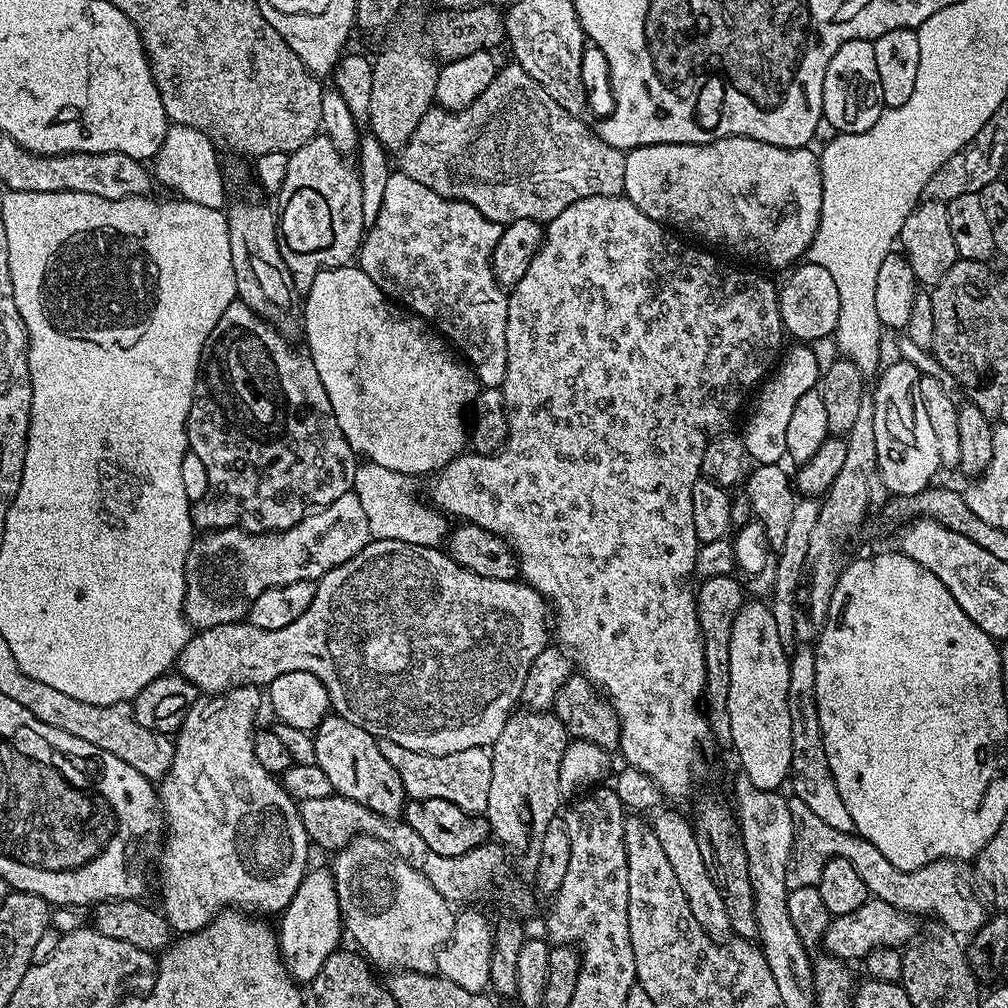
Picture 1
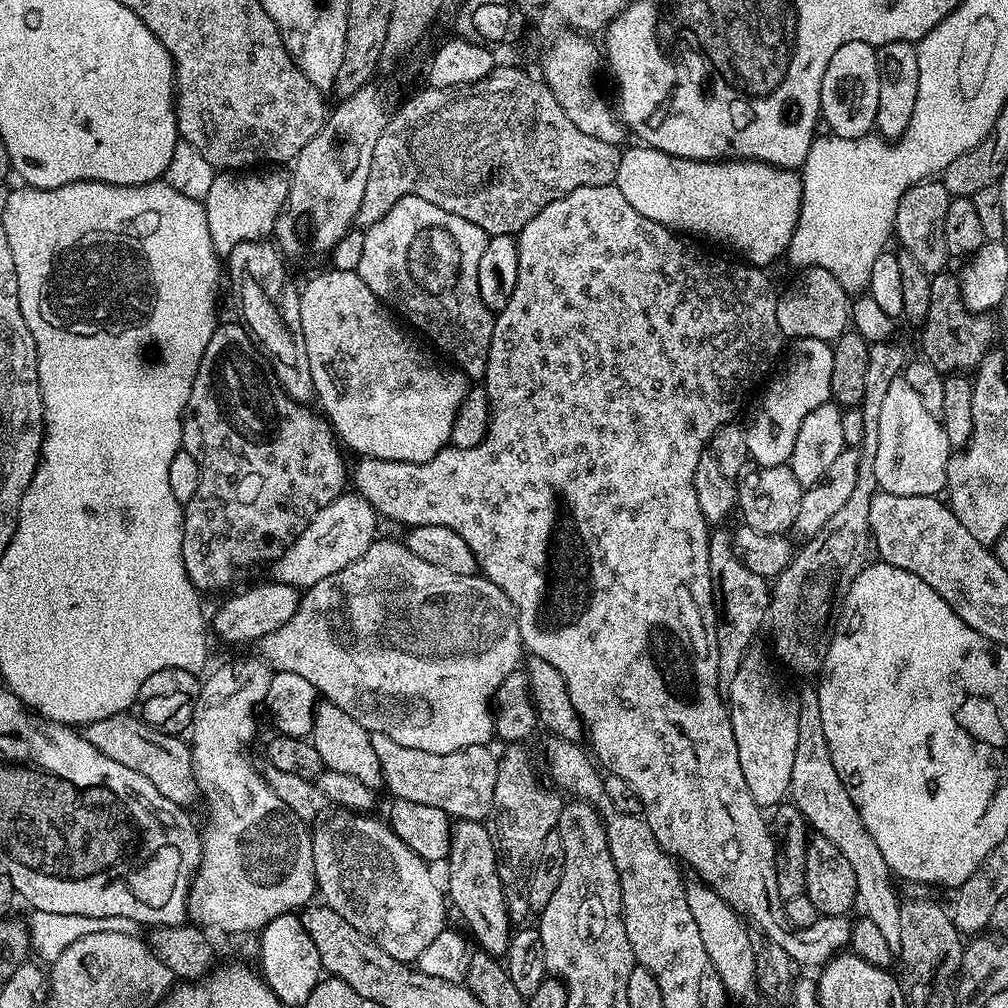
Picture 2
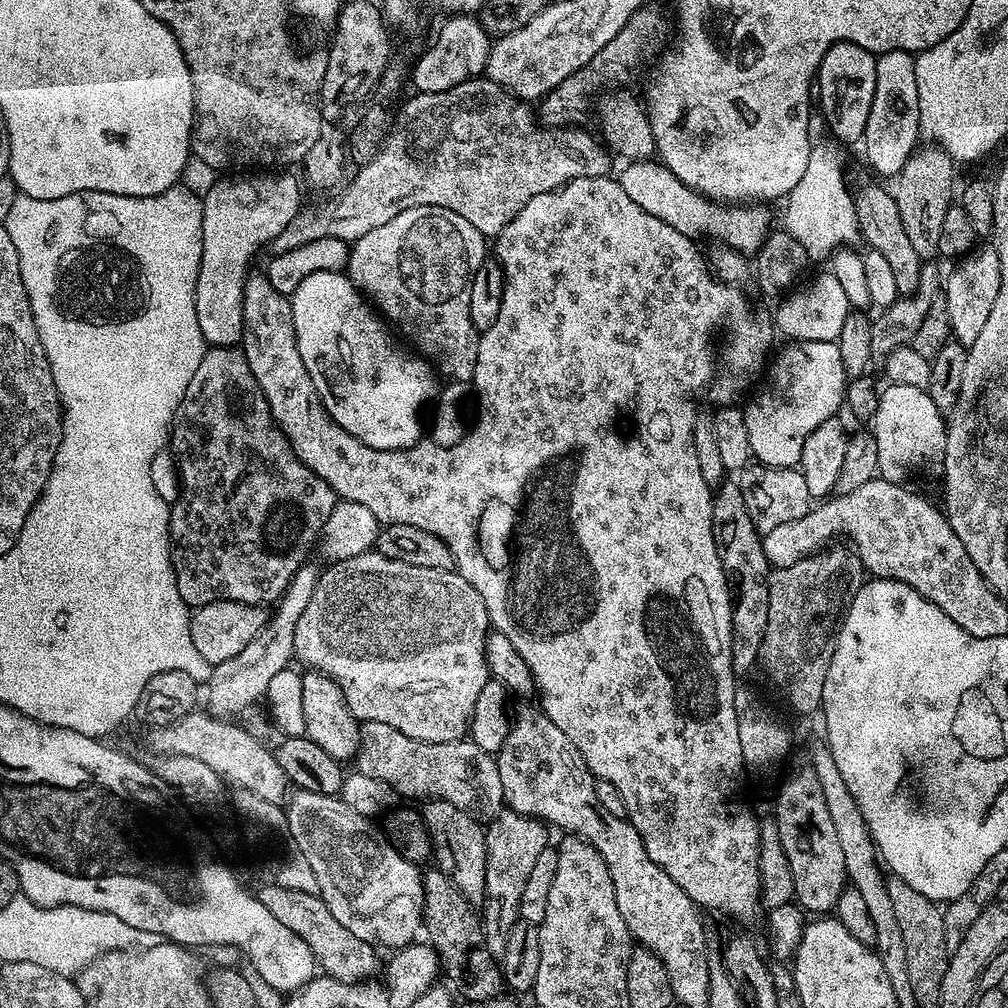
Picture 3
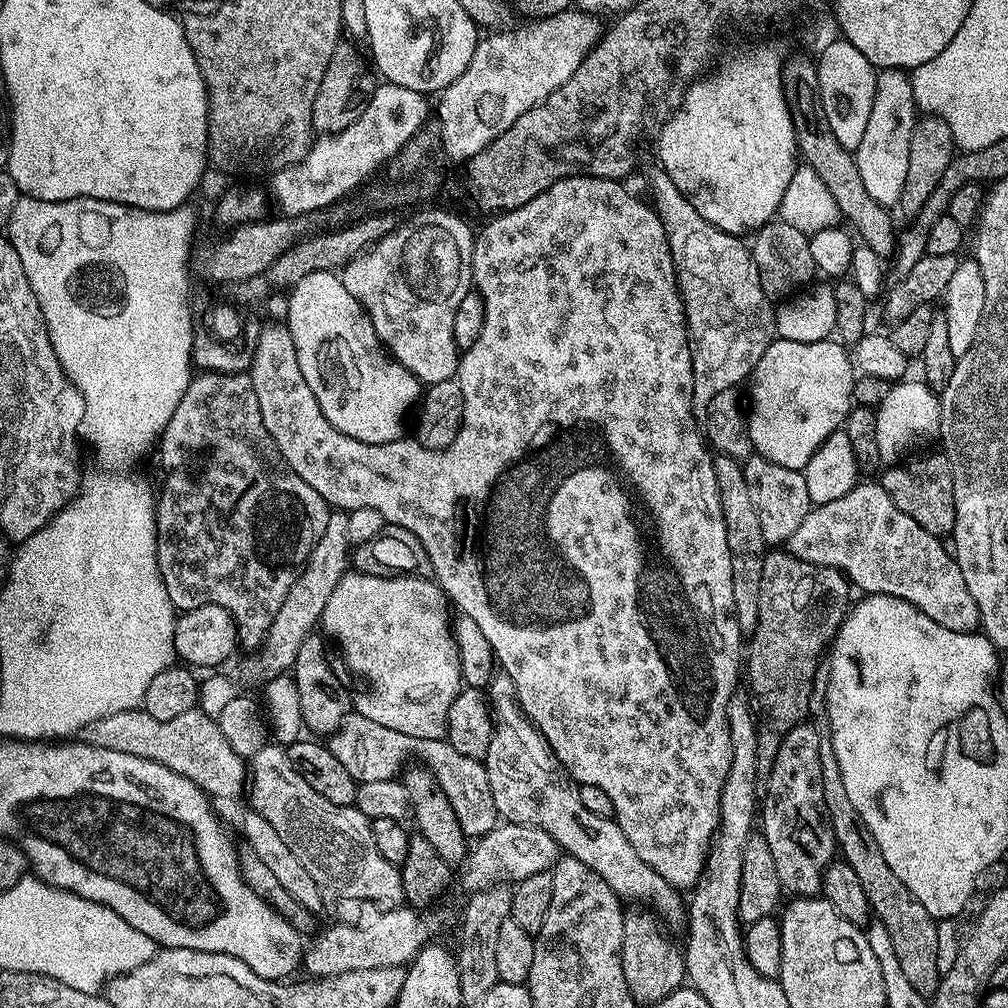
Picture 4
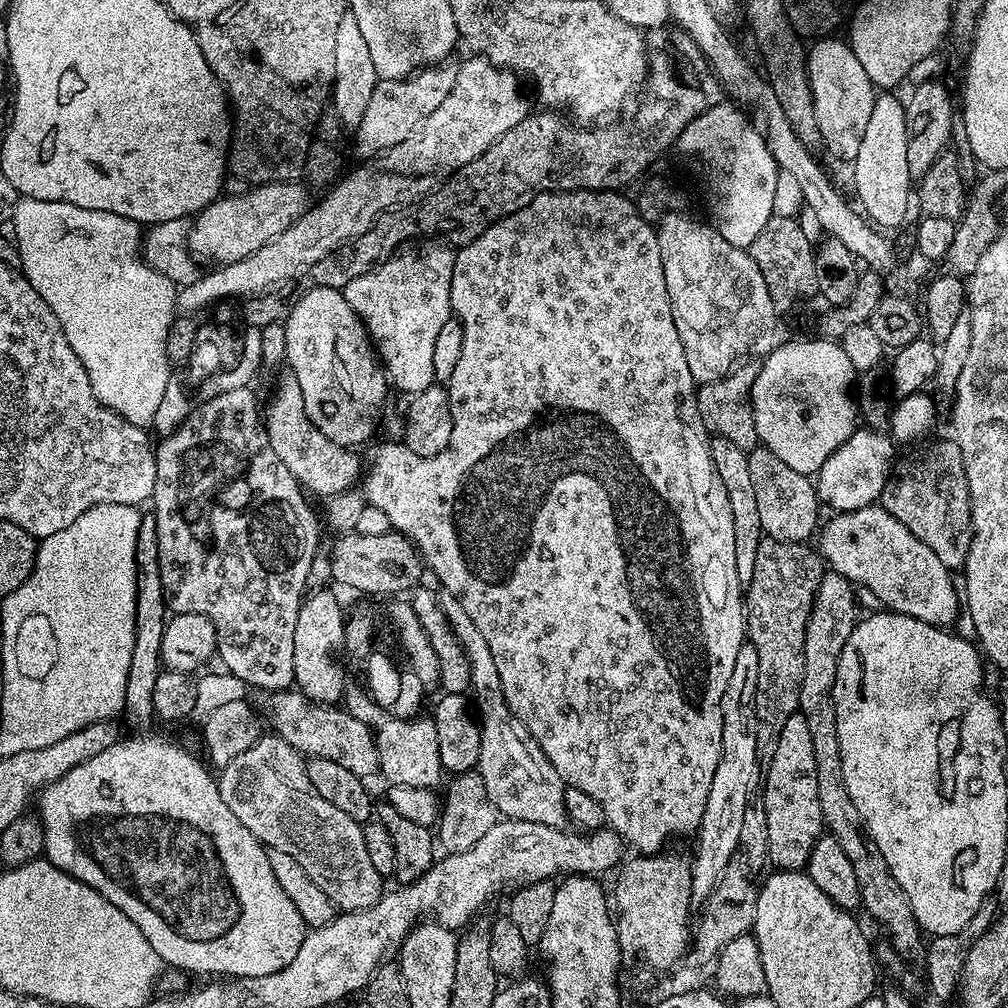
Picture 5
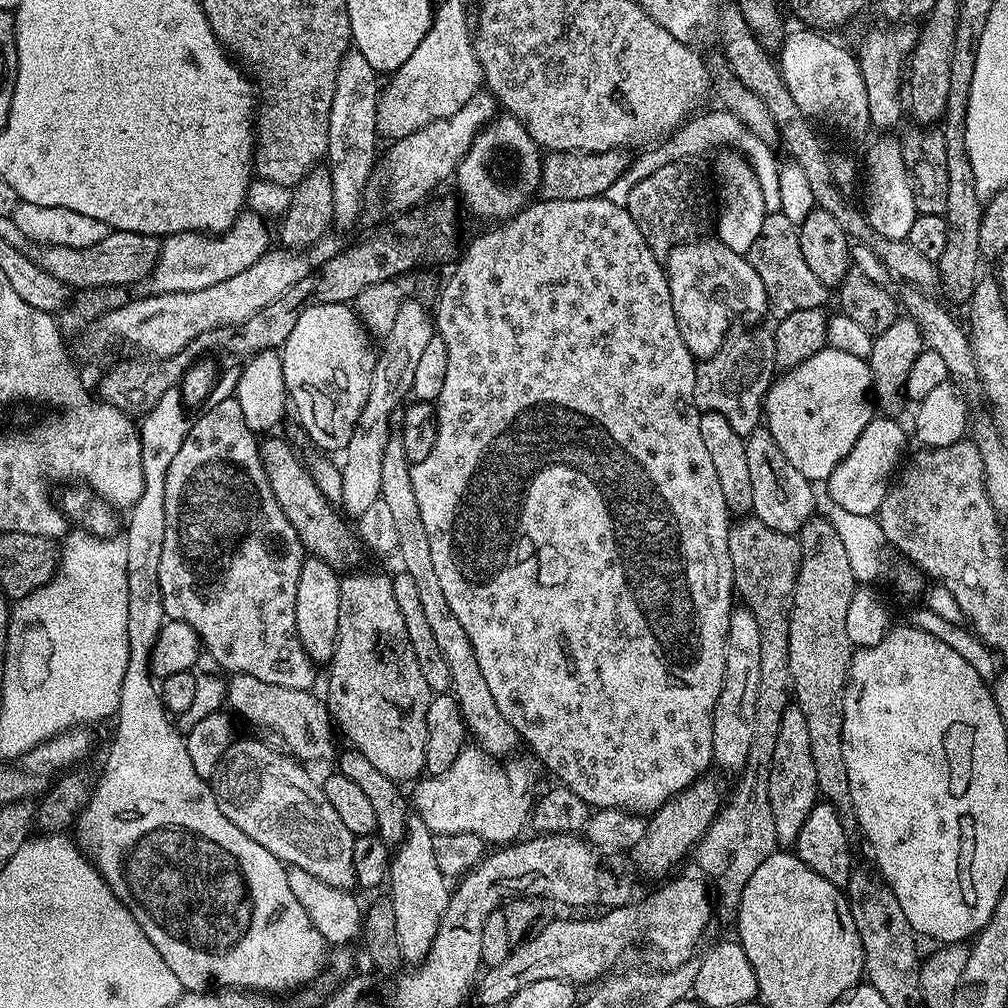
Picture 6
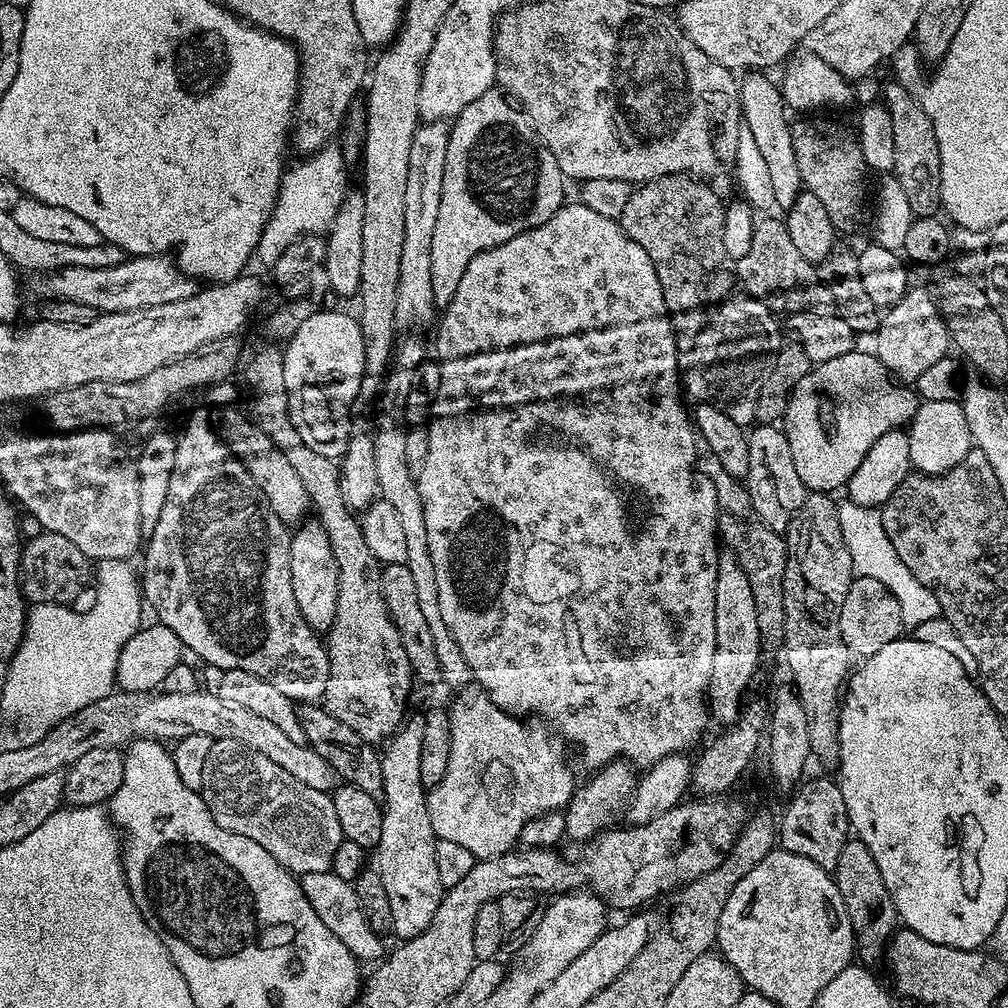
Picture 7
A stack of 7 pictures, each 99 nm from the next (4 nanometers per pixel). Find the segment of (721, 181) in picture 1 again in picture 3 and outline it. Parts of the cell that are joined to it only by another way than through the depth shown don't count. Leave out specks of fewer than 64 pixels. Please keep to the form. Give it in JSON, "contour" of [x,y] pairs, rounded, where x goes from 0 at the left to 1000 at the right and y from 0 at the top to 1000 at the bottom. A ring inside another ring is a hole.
{"contour":[[[650,158],[629,159],[618,164],[620,166],[613,172],[617,188],[622,194],[637,204],[641,212],[649,212],[649,216],[657,216],[661,224],[669,224],[677,232],[688,236],[703,234],[715,243],[735,250],[737,254],[749,255],[750,249],[758,242],[766,222],[765,205],[754,200],[746,200],[741,204],[719,204],[711,202],[709,198],[701,198],[687,187],[681,185],[670,175],[661,164]]]}

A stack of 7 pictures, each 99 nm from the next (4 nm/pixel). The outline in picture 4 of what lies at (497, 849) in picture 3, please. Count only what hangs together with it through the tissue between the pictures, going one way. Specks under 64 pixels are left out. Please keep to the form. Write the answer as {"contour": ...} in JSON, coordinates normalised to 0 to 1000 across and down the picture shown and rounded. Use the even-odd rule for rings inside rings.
{"contour":[[[489,879],[479,881],[476,885],[469,885],[464,891],[464,898],[460,901],[460,915],[456,919],[456,942],[451,943],[452,957],[454,958],[454,974],[456,975],[456,991],[461,997],[475,998],[478,990],[490,982],[490,978],[496,975],[494,966],[494,953],[491,950],[494,939],[494,927],[498,915],[502,915],[508,907],[508,881],[504,879]]]}

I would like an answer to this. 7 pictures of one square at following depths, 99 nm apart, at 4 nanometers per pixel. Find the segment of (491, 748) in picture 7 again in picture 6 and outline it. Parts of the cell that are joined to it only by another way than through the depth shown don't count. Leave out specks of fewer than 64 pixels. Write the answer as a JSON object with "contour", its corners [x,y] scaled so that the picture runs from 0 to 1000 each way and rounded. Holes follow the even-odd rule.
{"contour":[[[461,740],[442,768],[422,769],[412,779],[414,782],[409,788],[407,786],[407,798],[412,809],[417,810],[427,824],[435,829],[465,825],[474,827],[474,831],[488,839],[509,836],[517,828],[515,825],[520,817],[522,821],[525,816],[530,789],[528,766],[523,756],[508,753],[512,752],[497,756],[474,740]]]}

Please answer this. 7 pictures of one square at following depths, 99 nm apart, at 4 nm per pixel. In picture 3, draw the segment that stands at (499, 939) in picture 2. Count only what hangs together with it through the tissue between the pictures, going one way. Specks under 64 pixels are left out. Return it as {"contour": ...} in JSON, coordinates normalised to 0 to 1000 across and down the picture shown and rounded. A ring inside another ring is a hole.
{"contour":[[[426,793],[419,802],[421,818],[429,832],[429,849],[435,861],[444,869],[454,884],[469,899],[479,898],[482,879],[482,824],[481,818],[471,813],[462,804],[454,804],[450,796]]]}

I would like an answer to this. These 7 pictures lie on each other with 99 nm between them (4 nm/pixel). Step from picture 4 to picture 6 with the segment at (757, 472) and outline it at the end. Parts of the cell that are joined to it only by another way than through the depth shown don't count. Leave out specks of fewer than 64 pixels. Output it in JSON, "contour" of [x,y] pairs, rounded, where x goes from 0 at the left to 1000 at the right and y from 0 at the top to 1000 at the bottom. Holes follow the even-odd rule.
{"contour":[[[760,423],[750,425],[738,438],[740,458],[744,462],[744,482],[748,486],[746,508],[749,515],[755,516],[764,526],[793,529],[796,521],[806,515],[810,504],[810,492],[806,489],[807,477],[802,476],[776,450],[768,431]]]}

